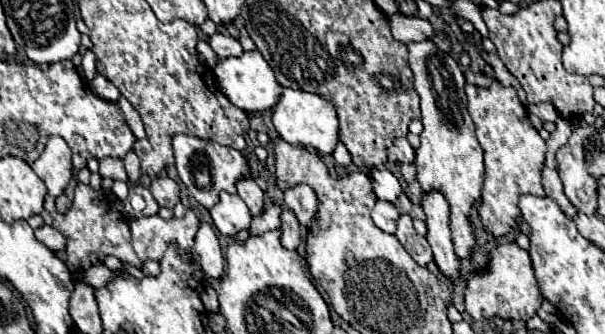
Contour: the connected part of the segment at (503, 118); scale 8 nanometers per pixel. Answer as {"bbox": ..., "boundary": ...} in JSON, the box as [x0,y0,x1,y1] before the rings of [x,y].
{"bbox":[466,81,546,239],"boundary":[[[494,81],[492,87],[488,89],[466,85],[466,97],[468,97],[468,113],[472,115],[472,121],[476,125],[476,135],[484,151],[484,165],[486,165],[482,207],[478,213],[484,229],[498,239],[518,227],[518,219],[522,215],[518,209],[520,195],[544,197],[540,171],[544,167],[546,141],[532,127],[528,113],[524,111],[524,105],[520,103],[514,87],[504,87],[498,81]]]}

